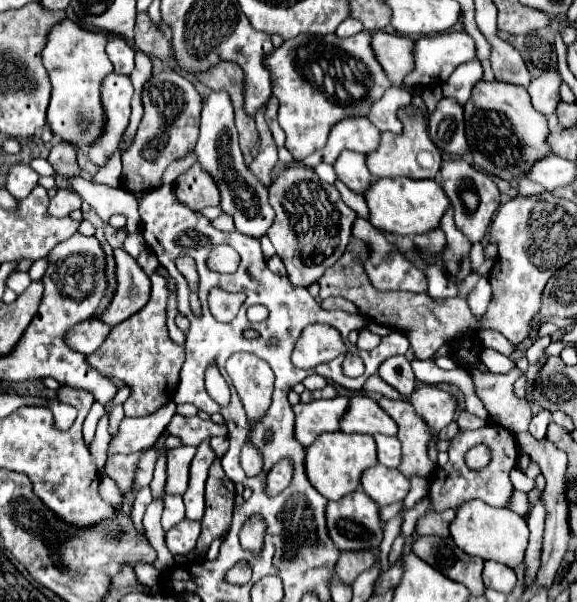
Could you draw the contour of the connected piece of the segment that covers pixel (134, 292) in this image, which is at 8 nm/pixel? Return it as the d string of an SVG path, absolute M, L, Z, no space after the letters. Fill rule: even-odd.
M115 248L113 256L115 256L117 290L113 294L111 304L99 316L99 320L109 326L115 326L133 316L137 310L141 310L151 294L149 276L141 270L137 260L123 248Z

